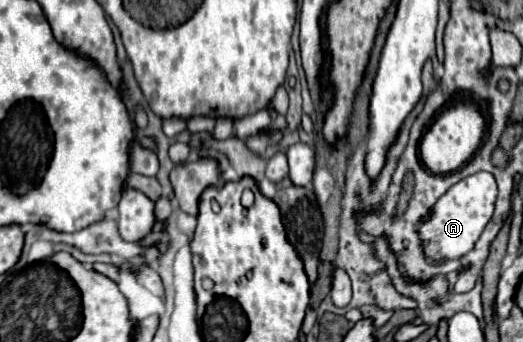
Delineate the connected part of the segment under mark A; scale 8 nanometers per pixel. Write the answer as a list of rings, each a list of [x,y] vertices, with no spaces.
[[[476,172],[472,176],[462,178],[444,196],[440,196],[438,202],[432,206],[432,214],[428,216],[426,230],[422,234],[426,258],[434,264],[440,264],[444,260],[456,260],[470,252],[492,218],[497,194],[494,176],[488,172]]]

